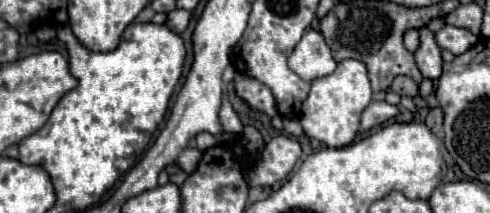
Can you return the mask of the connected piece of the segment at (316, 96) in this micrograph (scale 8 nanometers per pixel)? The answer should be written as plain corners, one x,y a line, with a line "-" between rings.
344,59
338,63
336,71
318,77
310,85
310,93
302,103
302,129
308,137
326,143
328,147
346,147
354,141
360,127
360,115
372,101
372,89
366,65
356,59

